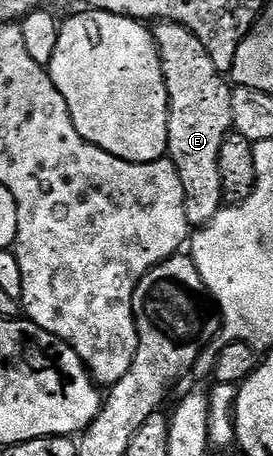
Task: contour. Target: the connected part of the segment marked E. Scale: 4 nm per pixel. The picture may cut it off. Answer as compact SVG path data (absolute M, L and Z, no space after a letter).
M159 22L156 27L154 27L153 33L161 56L165 88L169 96L169 140L167 141L166 157L170 158L172 164L177 168L177 176L181 176L181 188L185 188L185 216L193 228L198 228L209 224L209 220L213 220L217 216L217 212L223 209L225 205L223 189L221 188L221 164L219 161L221 160L221 146L225 144L228 134L232 133L233 130L233 96L231 95L233 86L217 68L217 64L213 64L213 56L209 56L209 52L205 52L205 44L201 44L201 40L197 40L197 36L193 36L193 32L189 32L189 28L185 28L176 22Z

